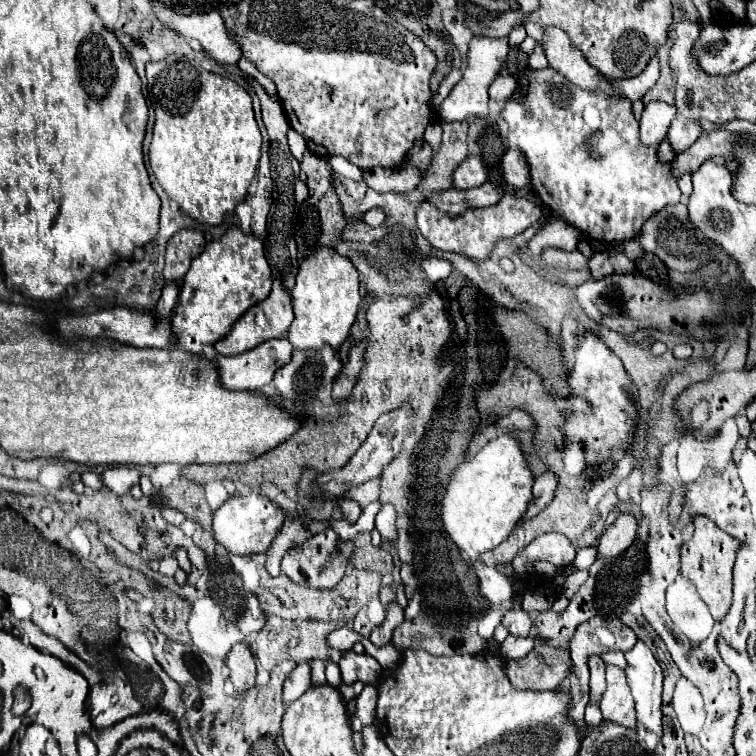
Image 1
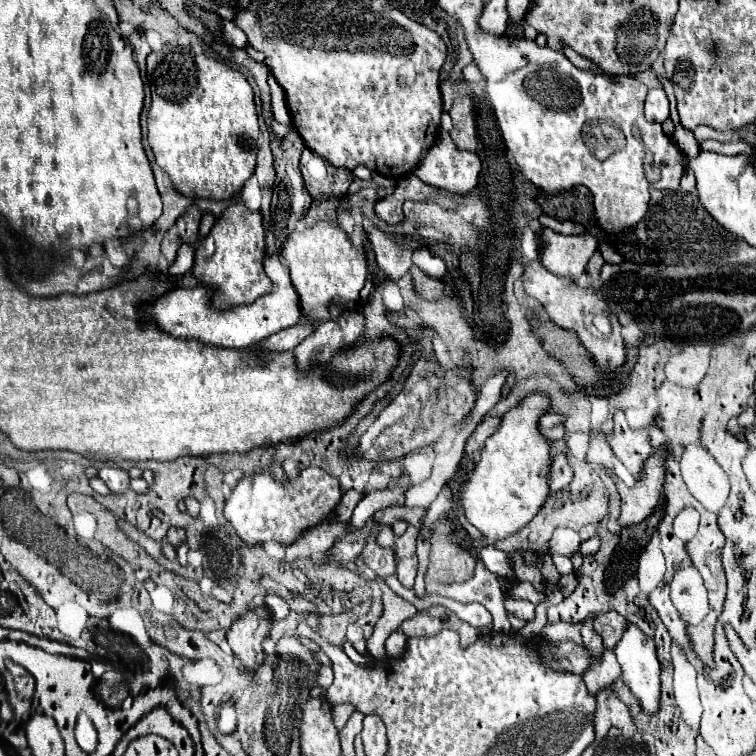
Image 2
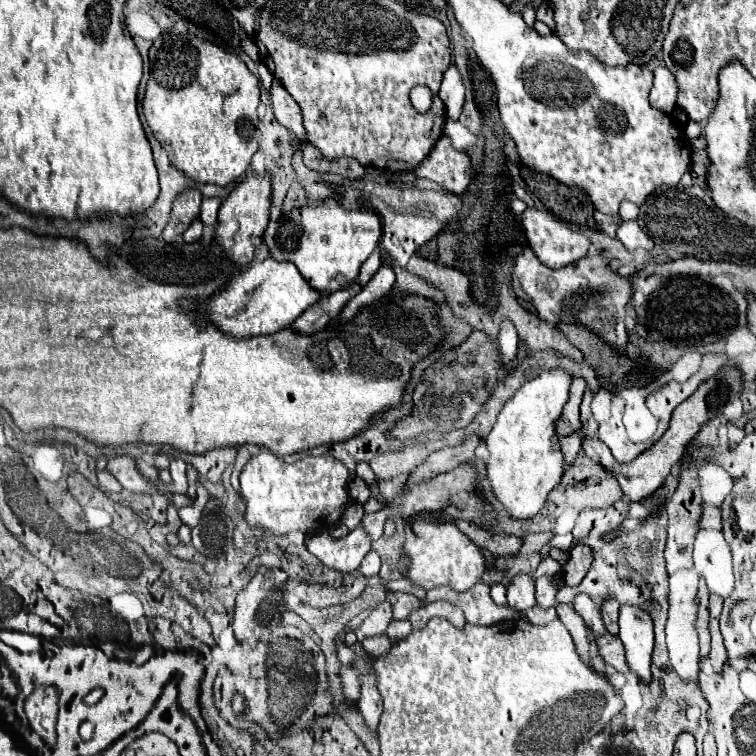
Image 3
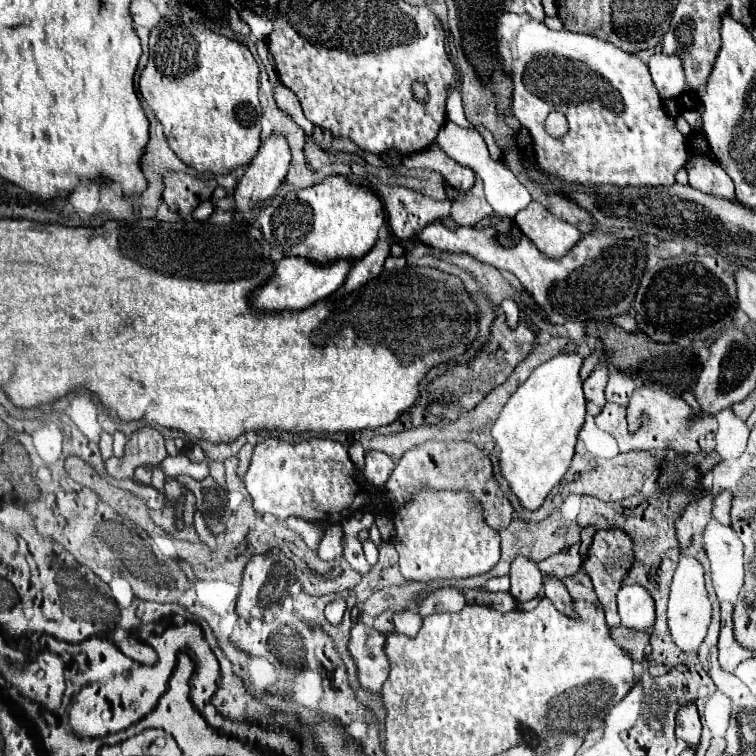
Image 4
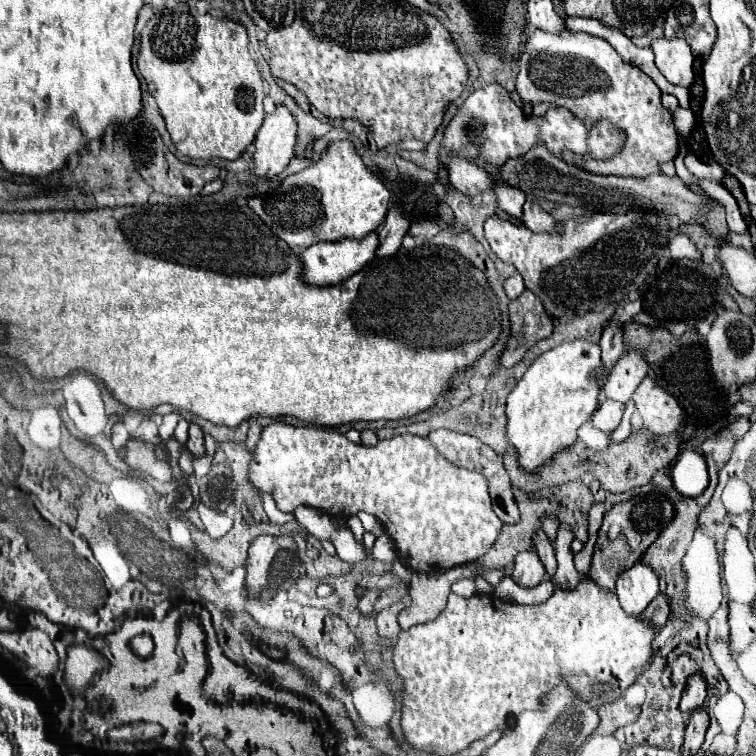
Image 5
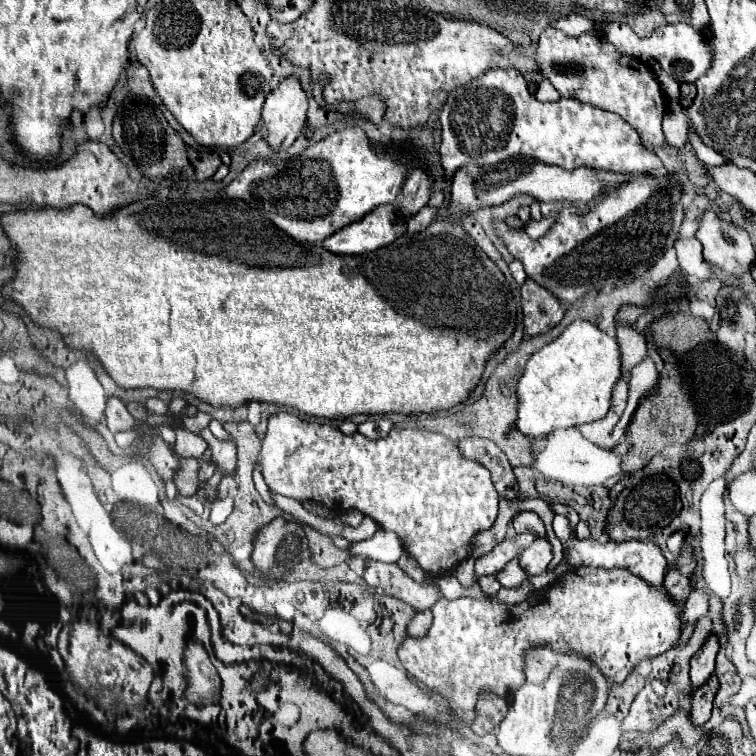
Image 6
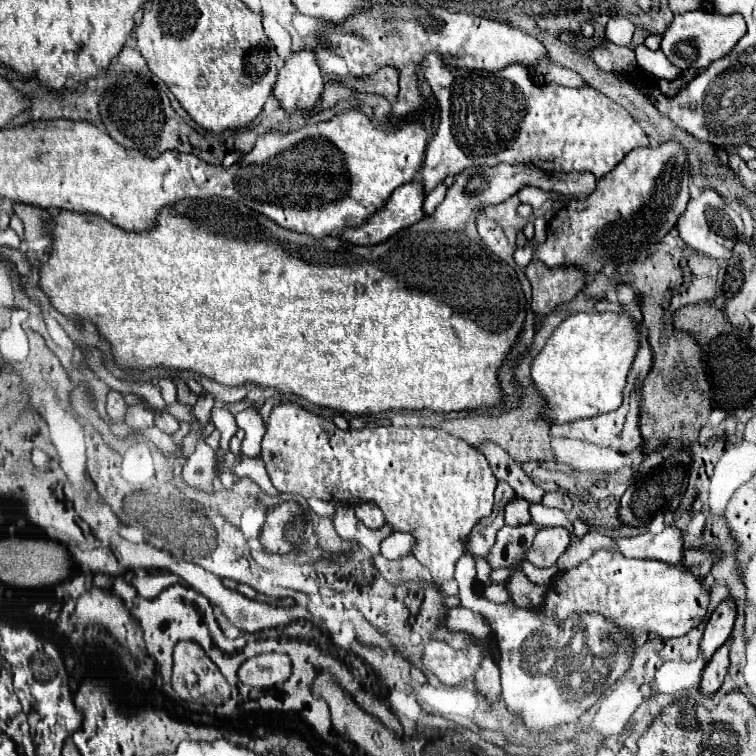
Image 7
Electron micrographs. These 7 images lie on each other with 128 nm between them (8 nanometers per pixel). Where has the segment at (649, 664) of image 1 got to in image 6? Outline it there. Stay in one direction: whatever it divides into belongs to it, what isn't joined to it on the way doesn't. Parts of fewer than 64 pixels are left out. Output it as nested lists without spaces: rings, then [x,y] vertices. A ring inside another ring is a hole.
[[[554,514],[552,518],[552,530],[556,534],[556,538],[562,542],[564,548],[564,564],[568,564],[568,568],[578,568],[578,566],[602,566],[602,568],[614,568],[614,566],[622,566],[628,568],[630,572],[636,572],[636,576],[644,576],[644,580],[648,580],[652,586],[660,586],[664,582],[664,576],[668,572],[668,562],[660,550],[660,546],[656,544],[656,540],[648,538],[648,540],[624,540],[624,542],[608,542],[608,544],[600,544],[596,542],[592,536],[580,540],[576,536],[576,532],[570,526],[570,520],[562,514]]]

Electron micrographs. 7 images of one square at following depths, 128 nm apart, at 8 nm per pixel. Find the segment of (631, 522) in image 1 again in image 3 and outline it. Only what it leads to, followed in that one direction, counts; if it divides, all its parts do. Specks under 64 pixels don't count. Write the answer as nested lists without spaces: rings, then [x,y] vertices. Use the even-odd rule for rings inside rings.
[[[726,364],[716,376],[704,380],[704,382],[696,388],[696,392],[674,410],[672,420],[670,420],[670,428],[664,432],[664,436],[662,436],[656,444],[652,444],[648,450],[644,450],[636,460],[632,460],[632,462],[628,462],[628,464],[616,462],[614,456],[610,454],[608,446],[606,446],[604,442],[600,442],[598,438],[594,438],[594,436],[592,436],[592,438],[590,438],[590,436],[588,436],[588,438],[582,438],[582,444],[584,444],[582,450],[584,450],[592,460],[600,462],[602,466],[606,466],[606,468],[616,476],[622,492],[628,496],[628,500],[640,502],[642,498],[650,496],[654,490],[658,490],[658,488],[662,486],[662,482],[664,482],[664,480],[668,478],[668,474],[670,474],[670,468],[684,456],[690,440],[698,434],[700,426],[702,426],[704,422],[708,422],[710,418],[714,418],[718,412],[722,412],[722,408],[724,408],[730,400],[738,398],[742,392],[744,392],[742,372],[740,372],[734,364]]]

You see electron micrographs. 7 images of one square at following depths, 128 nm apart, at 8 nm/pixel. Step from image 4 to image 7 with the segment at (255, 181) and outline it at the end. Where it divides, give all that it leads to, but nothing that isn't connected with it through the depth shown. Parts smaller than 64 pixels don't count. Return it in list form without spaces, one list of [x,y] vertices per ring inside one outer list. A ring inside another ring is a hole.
[[[302,48],[292,52],[280,72],[274,86],[274,96],[280,100],[282,108],[292,114],[294,110],[310,110],[324,90],[324,80],[320,76],[316,48]]]

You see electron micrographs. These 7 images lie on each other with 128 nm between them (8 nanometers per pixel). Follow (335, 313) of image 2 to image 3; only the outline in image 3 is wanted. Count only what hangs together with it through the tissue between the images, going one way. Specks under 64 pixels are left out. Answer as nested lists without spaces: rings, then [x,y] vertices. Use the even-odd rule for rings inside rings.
[[[326,198],[318,202],[308,202],[302,208],[292,208],[290,212],[282,214],[278,220],[270,220],[266,232],[264,232],[264,244],[270,248],[272,258],[286,258],[298,266],[302,276],[312,284],[316,290],[330,294],[336,292],[336,288],[346,288],[346,284],[352,284],[352,280],[358,278],[360,266],[366,262],[366,258],[372,254],[372,250],[378,246],[382,236],[382,224],[378,212],[372,208],[346,208],[336,198]]]

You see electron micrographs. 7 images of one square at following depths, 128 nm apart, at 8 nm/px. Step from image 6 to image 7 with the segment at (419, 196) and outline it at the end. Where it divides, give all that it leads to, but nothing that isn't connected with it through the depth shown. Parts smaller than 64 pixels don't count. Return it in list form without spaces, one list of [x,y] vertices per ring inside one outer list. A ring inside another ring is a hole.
[[[436,52],[424,56],[422,68],[440,110],[440,124],[420,172],[426,192],[450,174],[500,162],[534,164],[544,172],[592,172],[600,180],[630,150],[650,144],[630,112],[592,86],[538,86],[524,64],[496,72],[454,68]]]

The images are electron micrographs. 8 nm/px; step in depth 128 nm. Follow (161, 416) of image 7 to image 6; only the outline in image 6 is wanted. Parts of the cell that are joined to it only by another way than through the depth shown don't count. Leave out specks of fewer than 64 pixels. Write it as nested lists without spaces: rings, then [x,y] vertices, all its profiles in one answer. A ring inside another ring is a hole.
[[[182,427],[174,429],[176,434],[176,442],[174,445],[174,452],[180,458],[201,458],[208,448],[207,442]]]

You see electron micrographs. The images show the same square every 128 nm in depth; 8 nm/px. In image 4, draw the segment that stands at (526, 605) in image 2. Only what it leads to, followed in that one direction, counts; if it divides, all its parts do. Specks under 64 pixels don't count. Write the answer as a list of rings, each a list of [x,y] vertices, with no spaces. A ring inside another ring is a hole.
[[[518,556],[512,562],[510,580],[512,580],[510,594],[518,604],[536,598],[542,590],[542,574],[538,570],[538,564],[524,556]]]

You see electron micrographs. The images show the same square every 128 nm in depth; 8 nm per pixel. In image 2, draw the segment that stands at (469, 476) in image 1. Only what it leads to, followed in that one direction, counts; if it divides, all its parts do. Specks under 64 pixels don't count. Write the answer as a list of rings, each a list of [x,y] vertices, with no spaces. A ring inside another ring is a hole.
[[[532,392],[520,400],[516,408],[502,414],[496,432],[482,448],[482,460],[462,490],[460,504],[464,506],[468,522],[482,530],[490,544],[524,528],[548,498],[552,448],[550,440],[540,432],[538,422],[550,410],[550,402],[548,394]],[[474,542],[476,546],[476,570],[474,576],[464,582],[462,586],[438,586],[438,594],[454,598],[458,602],[480,602],[488,608],[488,612],[494,618],[494,630],[510,632],[510,622],[506,618],[504,610],[504,594],[500,588],[500,578],[492,574],[480,560],[478,550],[480,542]]]

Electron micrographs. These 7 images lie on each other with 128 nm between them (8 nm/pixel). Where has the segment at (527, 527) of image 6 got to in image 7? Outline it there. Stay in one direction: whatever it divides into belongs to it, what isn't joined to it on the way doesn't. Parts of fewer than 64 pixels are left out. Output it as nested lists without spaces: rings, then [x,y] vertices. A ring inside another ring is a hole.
[[[514,498],[510,500],[510,504],[506,504],[506,524],[514,526],[514,524],[526,524],[530,522],[530,512],[528,512],[528,502],[526,500],[520,500],[520,498]]]

